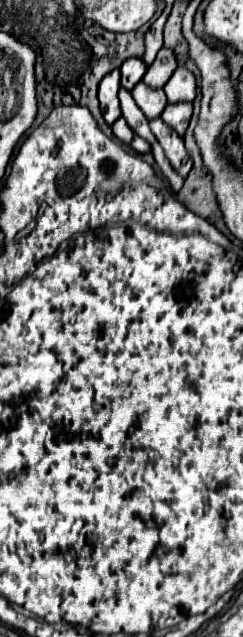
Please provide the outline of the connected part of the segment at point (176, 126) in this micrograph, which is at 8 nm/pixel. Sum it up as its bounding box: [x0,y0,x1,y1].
[161,103,191,137]

